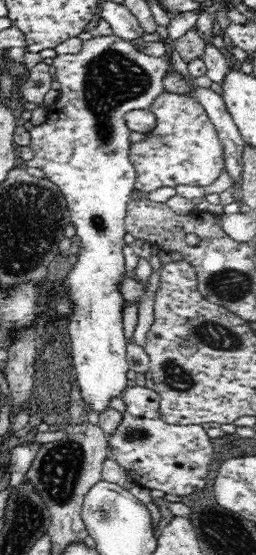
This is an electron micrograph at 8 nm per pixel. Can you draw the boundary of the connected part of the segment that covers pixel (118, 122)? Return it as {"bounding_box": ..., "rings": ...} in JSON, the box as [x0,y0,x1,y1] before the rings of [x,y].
{"bounding_box":[25,34,168,415],"rings":[[[95,34],[91,39],[82,42],[81,51],[78,54],[62,54],[53,58],[53,65],[56,68],[56,80],[60,82],[59,97],[57,101],[52,104],[48,109],[48,115],[46,122],[35,126],[29,131],[31,141],[29,146],[33,150],[33,156],[31,159],[26,160],[25,168],[40,168],[44,171],[45,177],[51,180],[59,191],[65,196],[67,200],[67,208],[71,212],[71,223],[76,227],[76,235],[80,238],[82,248],[80,250],[80,256],[75,261],[76,267],[74,270],[70,270],[68,278],[66,278],[66,284],[68,284],[68,290],[70,290],[70,298],[74,302],[74,316],[70,320],[70,338],[72,338],[72,359],[73,359],[73,374],[76,381],[76,386],[79,389],[80,397],[84,401],[84,407],[86,407],[87,414],[95,412],[97,415],[103,413],[106,409],[110,409],[110,402],[114,398],[121,397],[122,391],[127,387],[126,374],[128,374],[129,363],[127,362],[127,343],[124,337],[124,330],[122,329],[122,299],[121,290],[119,290],[119,282],[122,280],[122,276],[125,273],[125,260],[123,254],[124,248],[124,235],[127,233],[125,227],[125,216],[127,210],[127,202],[131,199],[132,190],[135,189],[136,171],[134,165],[129,159],[130,148],[130,129],[126,126],[124,121],[124,114],[130,112],[130,110],[136,109],[149,109],[153,102],[163,94],[164,91],[164,74],[166,74],[166,68],[168,68],[168,56],[154,57],[146,55],[130,44],[127,40],[124,40],[118,35],[100,36]]]}

